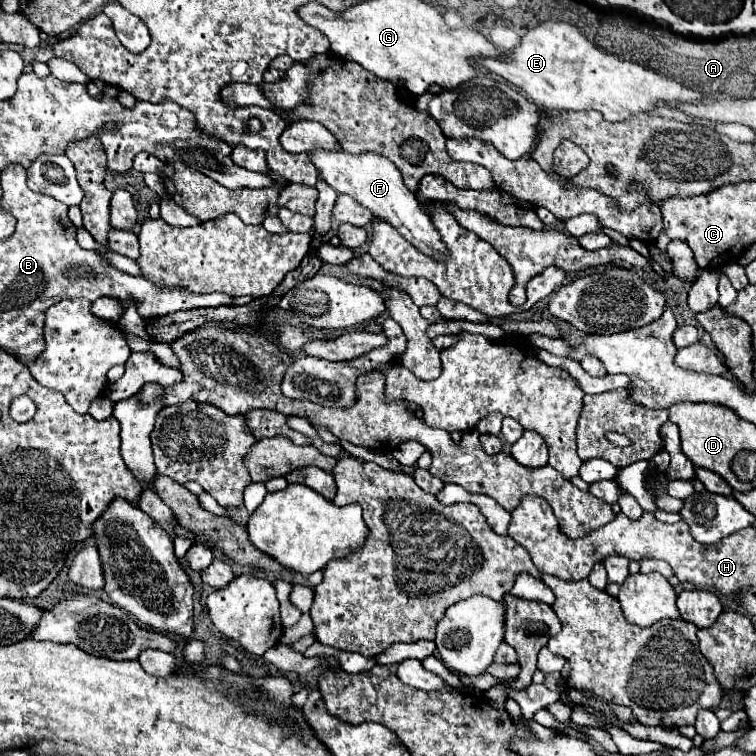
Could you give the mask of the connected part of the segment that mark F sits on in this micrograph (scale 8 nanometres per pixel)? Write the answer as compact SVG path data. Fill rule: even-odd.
M312 151L310 153L312 163L316 165L322 179L338 193L350 195L358 205L372 211L374 217L388 221L392 227L398 229L398 233L410 241L420 253L432 257L434 261L446 259L446 243L442 241L440 233L434 229L434 223L430 215L424 211L420 201L412 191L406 189L402 175L398 169L386 159L376 153L364 153L364 155L352 155L346 151Z

